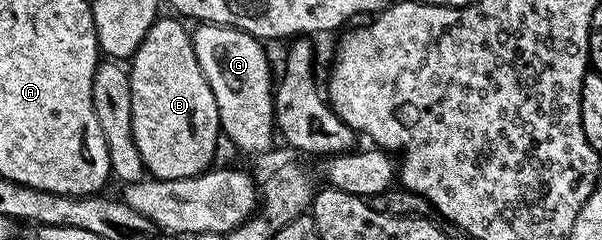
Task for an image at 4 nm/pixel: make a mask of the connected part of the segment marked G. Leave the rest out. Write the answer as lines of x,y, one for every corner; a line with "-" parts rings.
199,23
191,31
191,40
193,41
193,53
197,53
197,61
201,65
201,73
205,73
205,81
209,81
209,89
213,89
213,97
217,97
217,109
219,110
219,125
222,134
235,147
240,147
247,155
259,155
262,151
267,151
271,147
271,142
277,139
277,128
275,126
275,93
273,90
273,75
271,79
271,63
267,60
267,55
263,52
264,44
258,39
254,39
249,33
245,33
236,27
226,27
216,23

